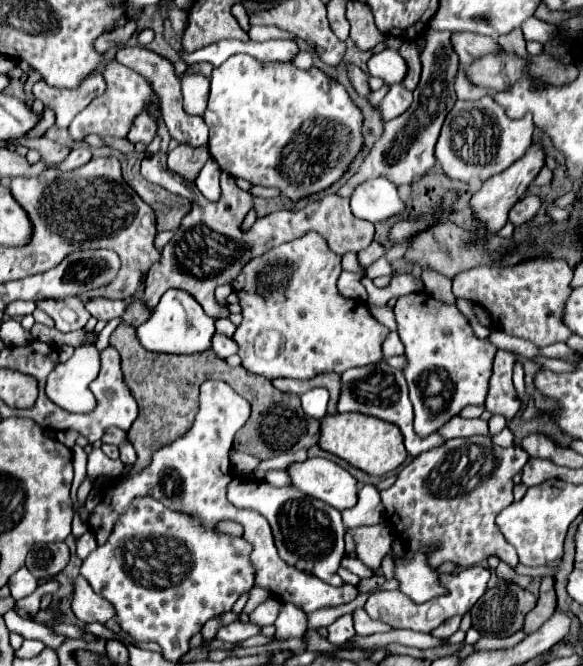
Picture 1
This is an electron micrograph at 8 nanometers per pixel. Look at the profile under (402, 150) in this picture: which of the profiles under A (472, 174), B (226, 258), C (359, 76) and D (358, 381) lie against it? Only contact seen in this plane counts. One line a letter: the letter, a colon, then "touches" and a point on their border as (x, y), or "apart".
A: touches (441, 129)
B: touches (342, 196)
C: apart
D: apart

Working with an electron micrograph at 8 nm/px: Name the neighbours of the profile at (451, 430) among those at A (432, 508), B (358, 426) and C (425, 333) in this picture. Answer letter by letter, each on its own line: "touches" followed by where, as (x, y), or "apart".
A: touches (466, 436)
B: apart
C: touches (447, 421)

